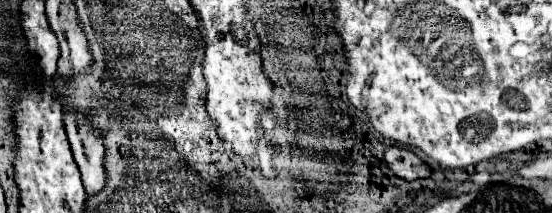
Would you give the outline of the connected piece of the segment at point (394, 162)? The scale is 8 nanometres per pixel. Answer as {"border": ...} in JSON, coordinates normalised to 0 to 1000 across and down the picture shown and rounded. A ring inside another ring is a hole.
{"border":[[[710,685],[699,704],[696,751],[703,761],[707,798],[732,836],[732,845],[757,845],[757,836],[775,836],[783,817],[783,789],[761,751],[746,704],[732,704],[721,685]]]}

